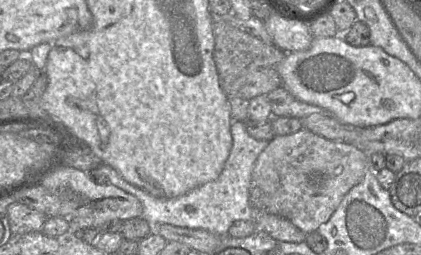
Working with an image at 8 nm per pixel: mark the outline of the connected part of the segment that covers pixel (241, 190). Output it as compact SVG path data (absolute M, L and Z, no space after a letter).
M232 121L231 134L233 139L232 148L224 168L219 177L211 182L201 185L192 191L173 198L159 198L151 195L147 191L128 182L115 168L107 163L102 163L97 168L104 173L111 184L137 197L143 205L142 218L148 223L164 223L176 227L190 229L204 229L215 235L226 236L230 226L239 220L251 221L254 219L254 207L250 202L250 184L252 171L255 162L261 152L267 147L269 141L257 140L247 132L246 123L243 121Z

